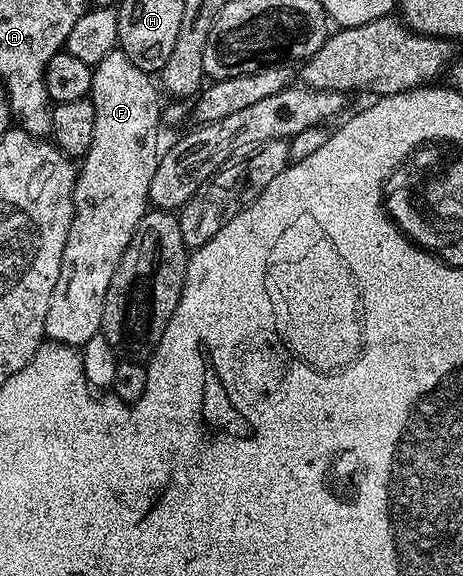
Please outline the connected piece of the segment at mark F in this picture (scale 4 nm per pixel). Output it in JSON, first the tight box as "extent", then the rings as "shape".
{"extent":[45,52,163,346],"shape":[[[109,52],[103,62],[92,65],[92,70],[91,99],[95,106],[95,138],[91,138],[91,146],[79,164],[77,181],[73,187],[73,221],[67,234],[67,246],[63,246],[59,282],[55,282],[51,306],[47,306],[45,319],[46,337],[54,344],[70,346],[84,346],[93,335],[101,332],[107,286],[111,286],[111,278],[139,222],[150,207],[149,187],[159,159],[157,127],[162,127],[163,124],[163,100],[157,97],[159,88],[154,77],[139,70],[139,66],[135,66],[135,62],[131,62],[125,52]]]}

